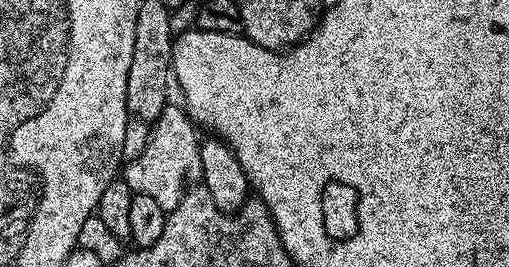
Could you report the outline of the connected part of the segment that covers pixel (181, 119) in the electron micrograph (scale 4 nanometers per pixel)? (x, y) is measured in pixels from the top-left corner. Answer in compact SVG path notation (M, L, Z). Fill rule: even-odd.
M168 104L162 109L162 115L149 131L145 149L129 163L130 167L124 174L124 181L134 194L152 196L152 200L156 200L156 204L167 212L180 204L188 186L186 177L197 175L202 169L200 138L194 135L195 123L189 113L181 105L178 106Z

